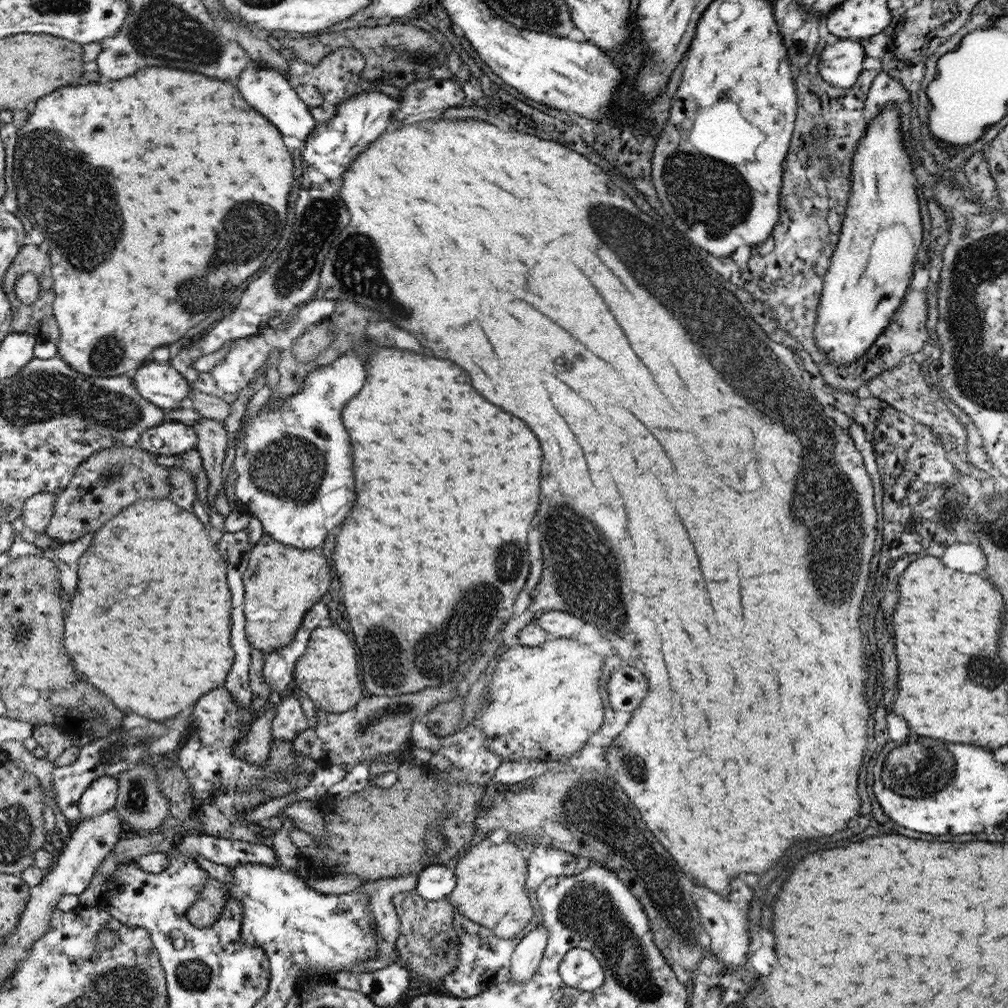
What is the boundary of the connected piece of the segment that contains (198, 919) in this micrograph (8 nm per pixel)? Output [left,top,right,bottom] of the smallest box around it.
[190,874,230,927]

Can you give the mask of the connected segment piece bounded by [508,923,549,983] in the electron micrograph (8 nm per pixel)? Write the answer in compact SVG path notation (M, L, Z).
M541 923L520 939L511 953L508 981L523 983L532 978L543 957L548 937L548 931Z

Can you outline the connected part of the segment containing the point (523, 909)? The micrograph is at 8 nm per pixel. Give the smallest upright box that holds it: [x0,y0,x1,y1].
[444,838,534,939]

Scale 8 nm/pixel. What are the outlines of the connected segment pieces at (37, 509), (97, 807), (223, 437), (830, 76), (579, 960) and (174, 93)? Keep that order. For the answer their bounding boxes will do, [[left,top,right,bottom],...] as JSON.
[[21,492,57,533],[80,775,118,821],[192,418,228,533],[818,39,864,88],[559,948,604,992],[13,68,294,378]]

